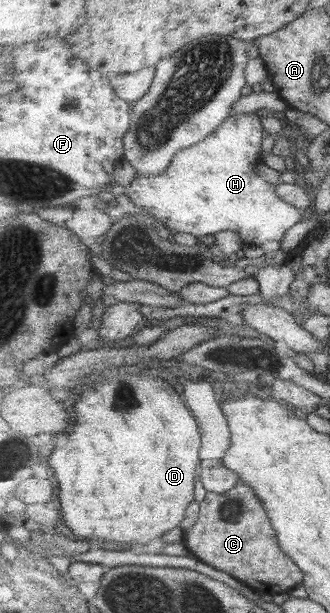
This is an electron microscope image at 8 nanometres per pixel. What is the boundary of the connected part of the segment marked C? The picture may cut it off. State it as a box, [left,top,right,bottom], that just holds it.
[184,481,303,594]

